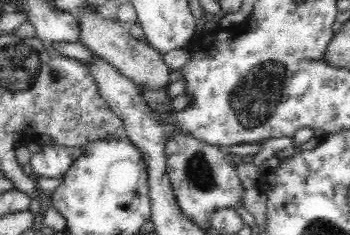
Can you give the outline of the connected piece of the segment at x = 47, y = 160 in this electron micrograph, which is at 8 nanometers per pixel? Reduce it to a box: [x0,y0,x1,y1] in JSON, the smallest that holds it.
[28,145,72,181]

